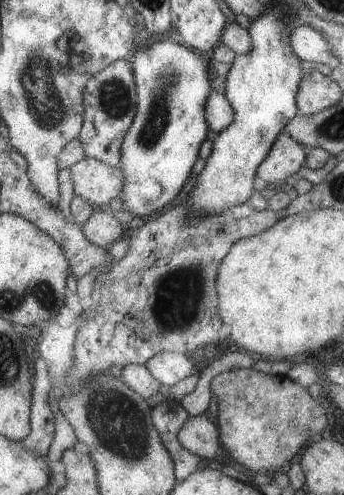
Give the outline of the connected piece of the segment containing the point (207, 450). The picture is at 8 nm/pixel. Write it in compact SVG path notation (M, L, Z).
M206 415L190 416L179 433L182 445L193 454L198 454L208 461L222 449L219 426Z

